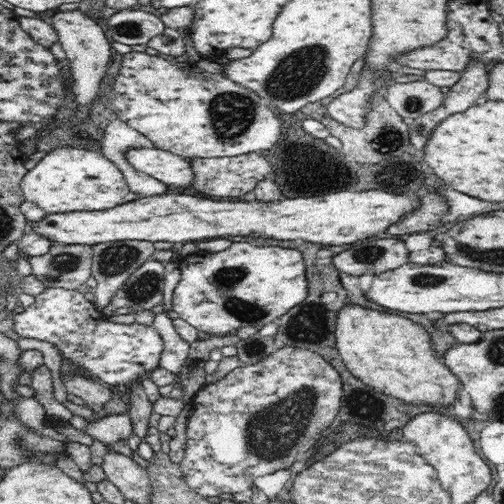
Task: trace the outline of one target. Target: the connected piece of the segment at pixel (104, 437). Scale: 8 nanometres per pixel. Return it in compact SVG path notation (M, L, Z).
M129 413L109 415L94 422L89 422L82 430L93 439L102 441L104 445L113 444L118 440L127 439L132 433L132 421Z

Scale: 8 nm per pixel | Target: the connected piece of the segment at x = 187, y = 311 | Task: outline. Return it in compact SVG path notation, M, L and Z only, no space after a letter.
M232 242L220 252L196 252L179 262L181 279L173 291L172 310L197 328L211 336L226 336L238 328L252 325L259 331L265 324L276 322L279 316L300 304L308 294L305 262L300 251L281 251L272 246L256 246L248 242Z

